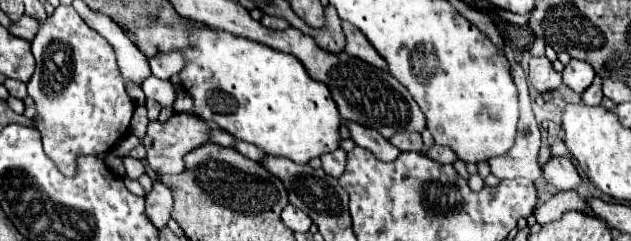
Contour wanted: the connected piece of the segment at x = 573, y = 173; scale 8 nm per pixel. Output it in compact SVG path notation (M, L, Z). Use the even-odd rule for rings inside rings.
M565 156L551 158L543 166L543 174L545 174L545 180L559 190L577 190L581 186L581 176L577 174L577 168Z

